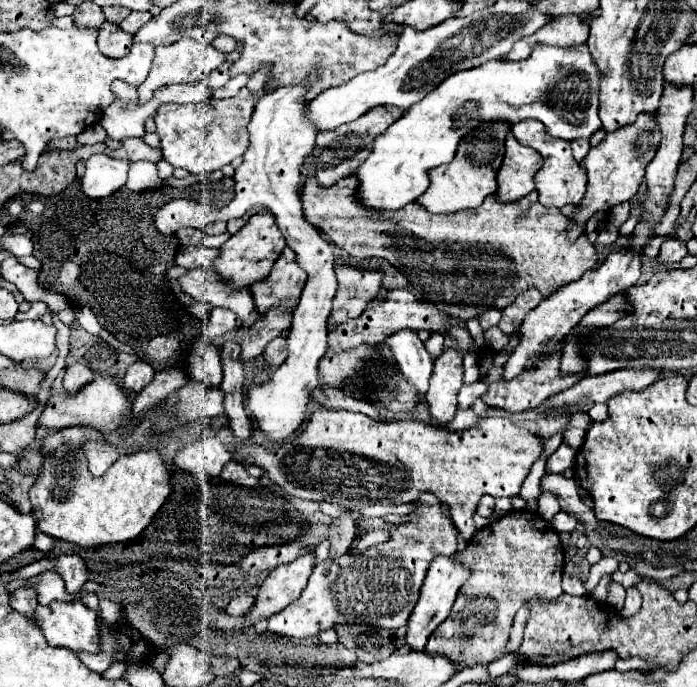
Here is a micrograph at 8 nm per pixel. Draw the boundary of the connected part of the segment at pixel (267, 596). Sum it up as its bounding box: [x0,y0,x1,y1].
[243,554,315,626]

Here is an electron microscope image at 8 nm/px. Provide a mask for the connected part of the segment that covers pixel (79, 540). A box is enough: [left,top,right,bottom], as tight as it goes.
[29,426,171,548]

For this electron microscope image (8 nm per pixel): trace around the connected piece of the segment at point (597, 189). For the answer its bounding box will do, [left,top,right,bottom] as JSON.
[567,114,661,242]

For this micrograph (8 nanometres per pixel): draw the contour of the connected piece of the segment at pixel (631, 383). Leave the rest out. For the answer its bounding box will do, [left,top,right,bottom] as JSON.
[539,370,659,410]

